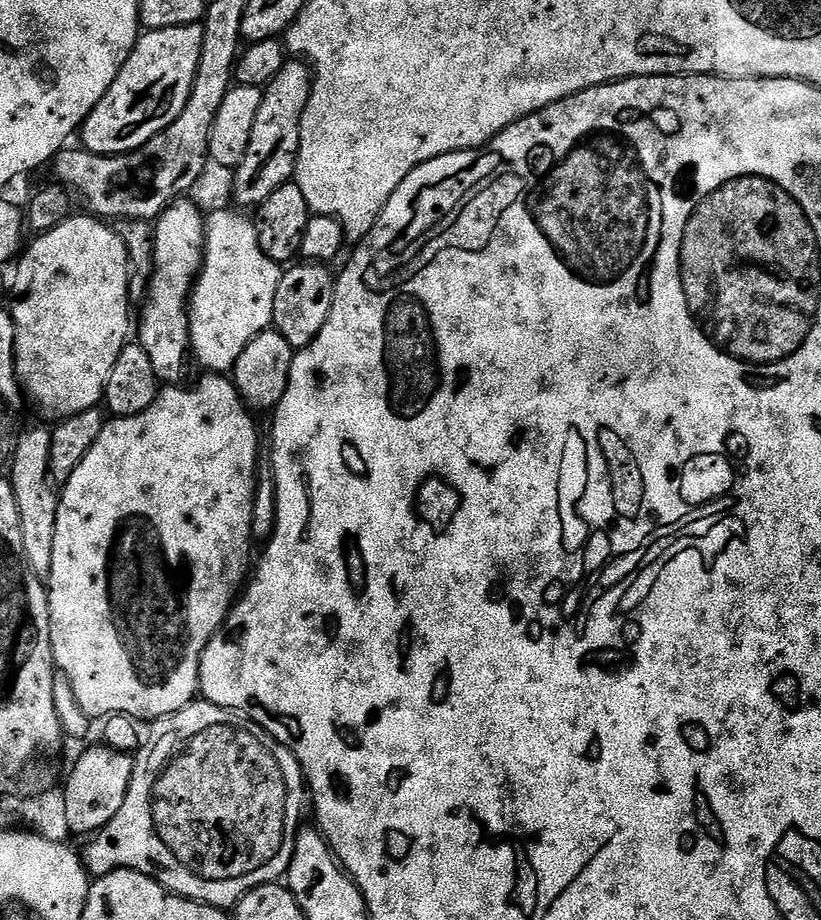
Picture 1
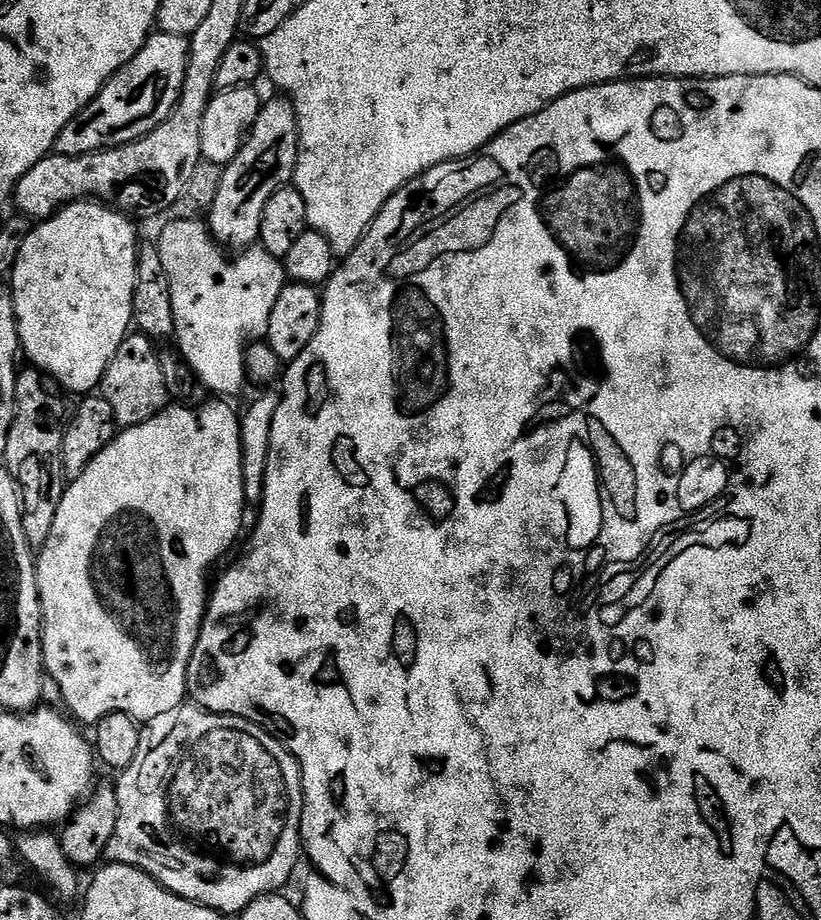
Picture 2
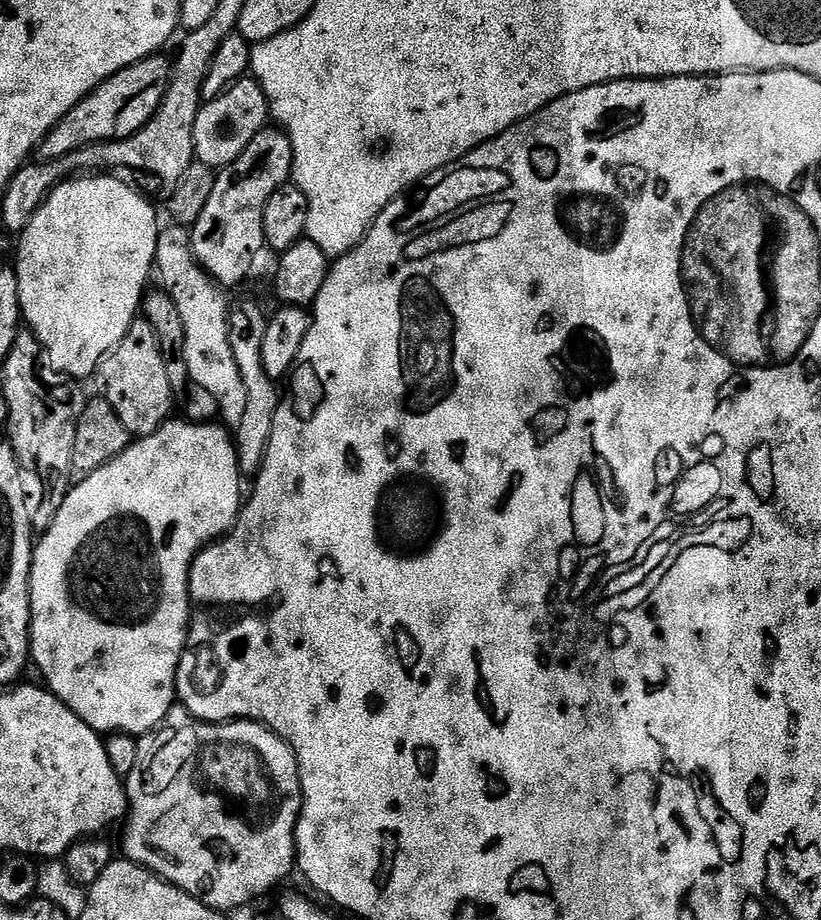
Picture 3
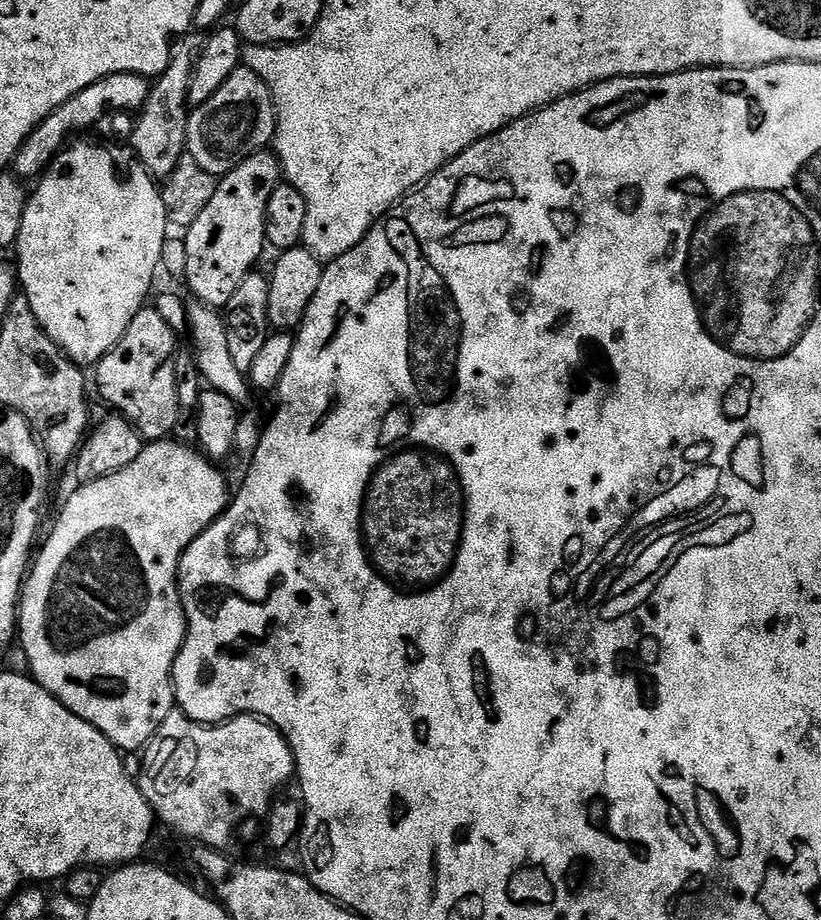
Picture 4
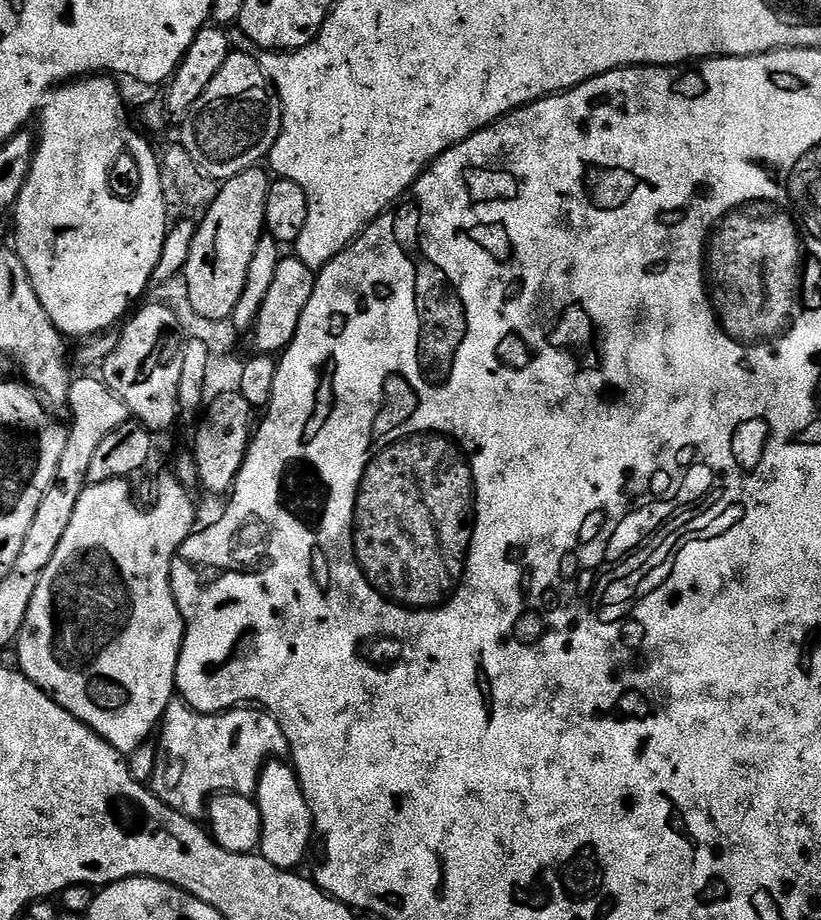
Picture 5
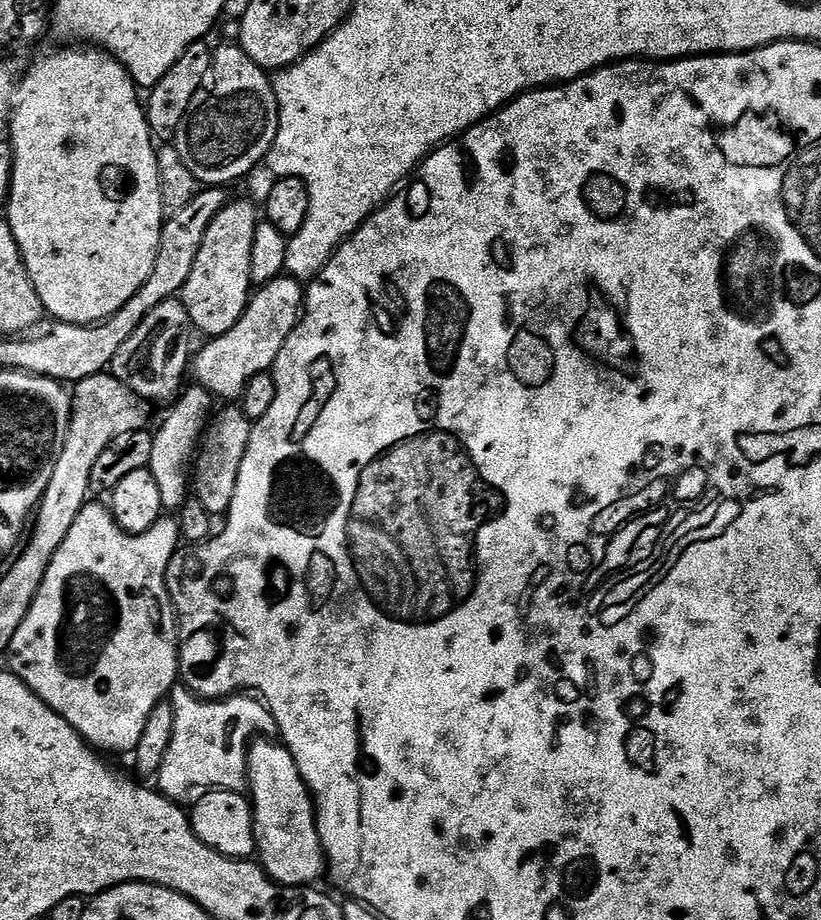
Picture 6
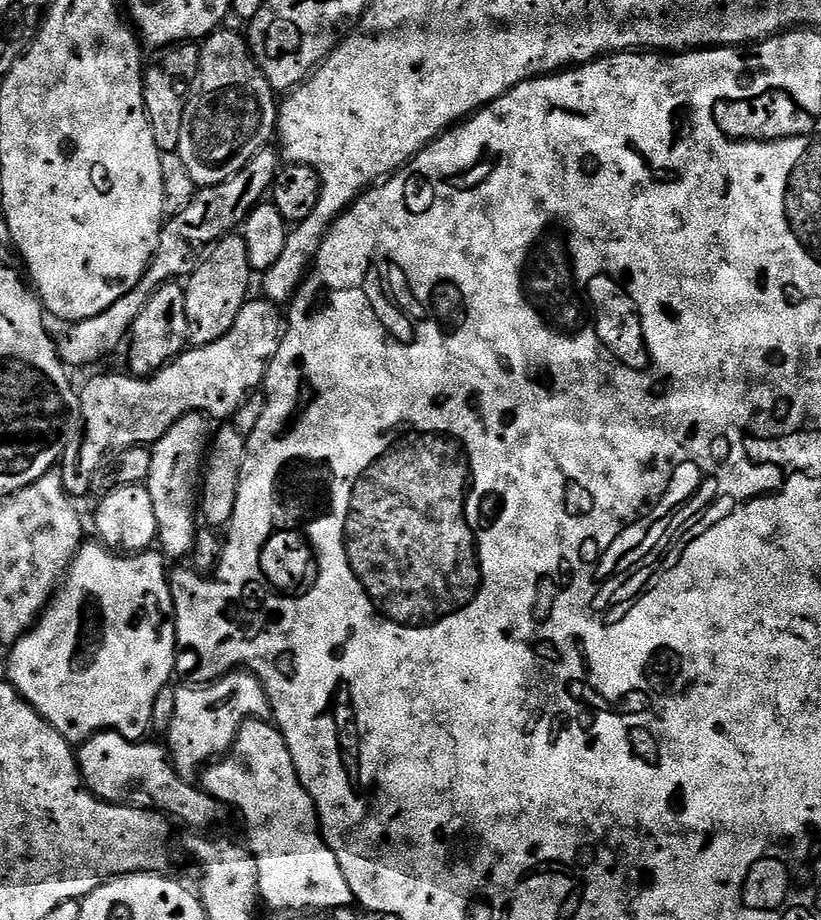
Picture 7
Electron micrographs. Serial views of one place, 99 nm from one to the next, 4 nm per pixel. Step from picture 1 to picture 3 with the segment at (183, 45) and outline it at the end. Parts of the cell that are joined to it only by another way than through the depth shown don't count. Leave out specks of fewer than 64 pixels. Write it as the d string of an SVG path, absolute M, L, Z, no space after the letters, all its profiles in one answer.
M164 54L147 56L137 64L126 66L126 70L118 70L109 80L103 80L93 92L70 114L66 114L50 130L50 134L40 144L38 156L41 161L60 160L66 154L77 152L87 144L103 144L110 140L125 140L133 136L158 110L162 98L168 89L172 77L172 64Z

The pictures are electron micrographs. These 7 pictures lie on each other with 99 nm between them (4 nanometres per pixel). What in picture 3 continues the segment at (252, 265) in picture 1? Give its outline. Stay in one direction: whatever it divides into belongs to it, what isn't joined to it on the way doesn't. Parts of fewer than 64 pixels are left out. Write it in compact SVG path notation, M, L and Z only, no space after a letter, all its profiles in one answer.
M165 227L158 238L156 247L155 271L160 272L160 280L163 291L170 292L178 310L182 313L182 326L186 326L186 370L189 381L202 386L214 398L217 403L219 419L223 427L234 430L242 419L242 413L246 410L246 386L242 383L242 374L238 374L238 362L234 362L234 350L230 350L230 338L228 337L228 306L229 297L225 289L217 284L196 260L192 253L192 242L189 233L183 227Z

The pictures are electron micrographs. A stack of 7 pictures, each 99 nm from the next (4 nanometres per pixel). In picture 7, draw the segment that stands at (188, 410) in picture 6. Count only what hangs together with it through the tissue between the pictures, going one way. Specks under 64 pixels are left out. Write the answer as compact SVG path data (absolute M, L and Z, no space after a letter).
M187 412L185 416L178 418L178 422L174 422L174 426L170 426L166 434L162 434L157 444L151 445L152 461L146 487L154 502L158 544L165 557L187 557L195 546L198 531L198 489L201 487L202 469L205 467L213 432L213 425L203 412Z

